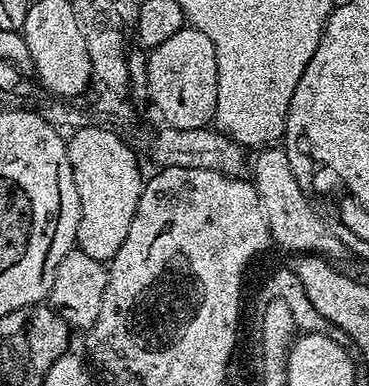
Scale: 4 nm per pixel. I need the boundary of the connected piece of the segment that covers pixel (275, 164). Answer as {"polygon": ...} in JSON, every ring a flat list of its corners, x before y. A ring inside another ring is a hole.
{"polygon":[[278,147,255,161,253,159,252,169,253,165,252,184,262,201,275,246,287,249,287,254,290,255,313,253,327,259,334,259,338,252,343,252,342,240,331,229,327,229,324,219,318,214,309,197,303,193,300,183,296,183,296,175,292,175,292,163,288,163,285,148]]}

